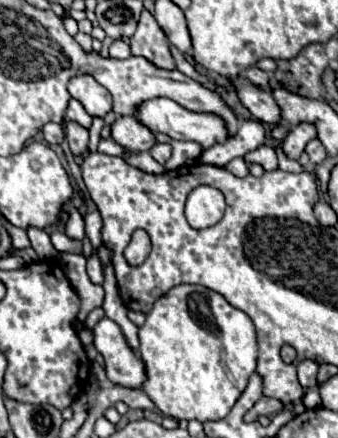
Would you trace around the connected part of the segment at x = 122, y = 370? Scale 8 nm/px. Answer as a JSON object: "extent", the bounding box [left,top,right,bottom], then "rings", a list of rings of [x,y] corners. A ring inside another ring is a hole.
{"extent":[93,318,147,388],"rings":[[[103,318],[93,328],[93,334],[95,334],[95,348],[105,358],[107,378],[113,384],[125,388],[141,388],[143,380],[147,380],[145,364],[131,350],[121,328],[113,320]]]}

